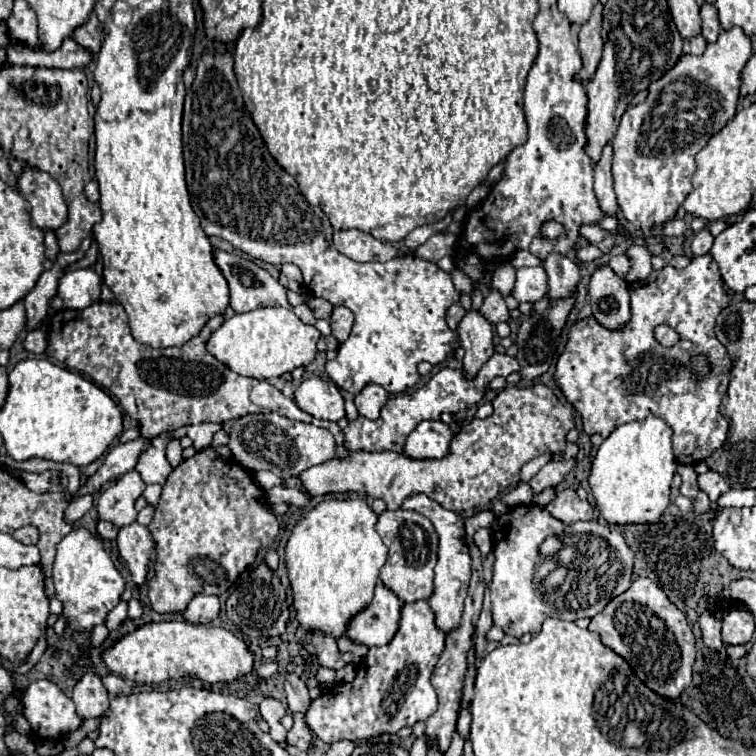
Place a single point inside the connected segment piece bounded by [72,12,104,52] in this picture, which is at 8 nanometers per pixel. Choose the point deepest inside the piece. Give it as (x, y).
(90, 35)

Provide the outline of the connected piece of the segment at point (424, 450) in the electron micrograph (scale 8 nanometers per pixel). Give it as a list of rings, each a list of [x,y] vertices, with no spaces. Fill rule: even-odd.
[[[424,420],[408,436],[404,454],[410,458],[444,458],[448,454],[454,434],[442,420]]]

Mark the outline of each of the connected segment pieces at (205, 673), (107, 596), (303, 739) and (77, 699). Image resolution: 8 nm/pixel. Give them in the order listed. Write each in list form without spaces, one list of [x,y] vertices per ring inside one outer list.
[[[160,622],[160,624],[144,624],[136,632],[120,638],[106,654],[106,666],[128,680],[160,684],[172,678],[190,676],[204,680],[208,684],[216,682],[234,682],[252,672],[254,658],[248,646],[236,638],[230,630],[200,626],[190,622]]]
[[[74,528],[58,544],[52,580],[56,586],[56,598],[62,602],[62,616],[76,632],[90,632],[94,626],[106,622],[106,614],[120,602],[124,592],[124,578],[112,564],[102,542],[84,528]]]
[[[294,714],[294,726],[292,730],[288,732],[286,736],[286,742],[290,746],[296,746],[300,750],[308,750],[312,746],[312,734],[306,726],[306,720],[304,720],[304,714]]]
[[[84,674],[72,690],[72,700],[82,718],[100,718],[108,710],[108,692],[100,676]]]

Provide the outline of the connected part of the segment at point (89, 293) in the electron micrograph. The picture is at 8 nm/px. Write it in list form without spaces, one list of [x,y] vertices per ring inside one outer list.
[[[92,268],[66,272],[58,282],[58,296],[66,308],[84,310],[100,300],[100,276]]]

